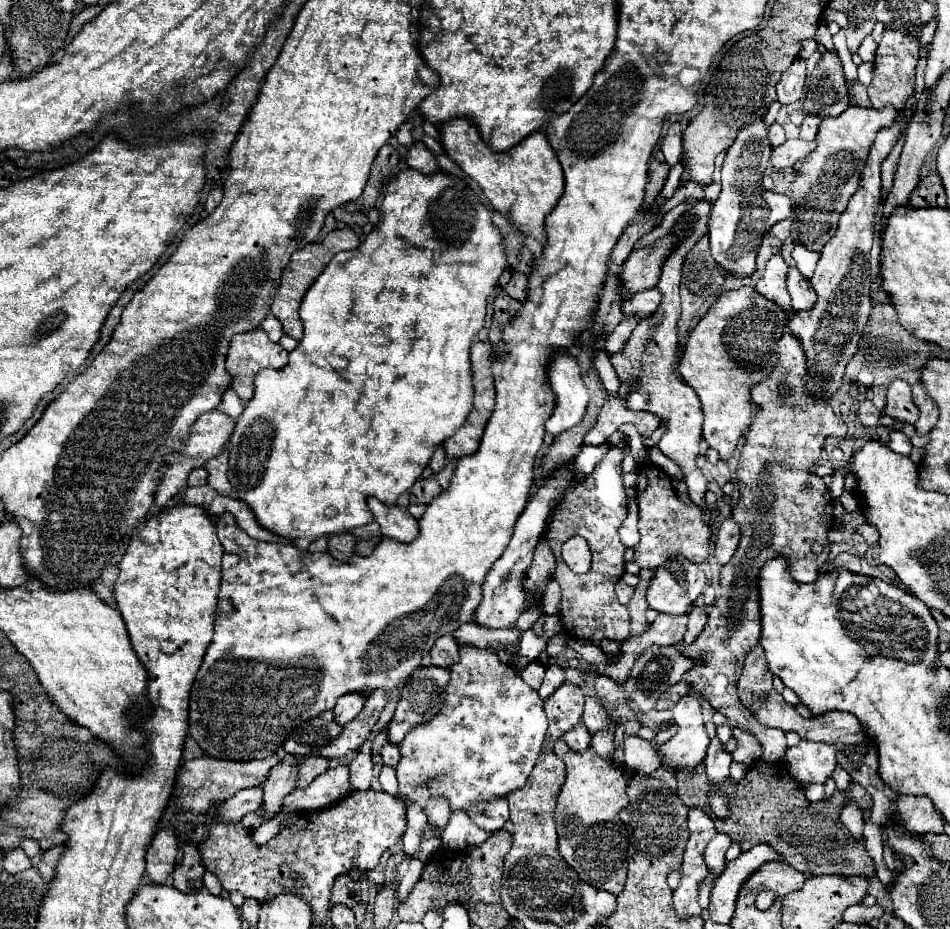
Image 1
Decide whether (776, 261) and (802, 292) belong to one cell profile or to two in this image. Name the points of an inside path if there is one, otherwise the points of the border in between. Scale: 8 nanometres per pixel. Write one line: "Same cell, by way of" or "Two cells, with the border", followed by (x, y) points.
Two cells, with the border (790, 267), (788, 274), (786, 275), (786, 287), (790, 294), (792, 312)

